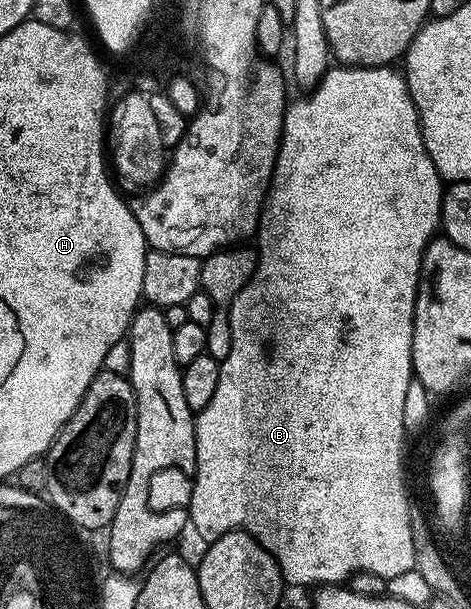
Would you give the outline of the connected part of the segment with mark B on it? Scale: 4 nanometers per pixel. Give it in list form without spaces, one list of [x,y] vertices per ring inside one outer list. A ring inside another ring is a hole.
[[[334,65],[329,68],[326,75],[319,81],[318,86],[313,88],[303,99],[298,99],[286,108],[284,125],[282,126],[282,140],[278,146],[278,156],[274,166],[274,178],[270,181],[270,190],[266,202],[262,208],[258,220],[256,232],[256,250],[258,252],[258,267],[254,275],[244,285],[241,293],[228,305],[230,311],[230,352],[220,363],[220,381],[216,381],[216,393],[204,409],[197,412],[194,421],[194,440],[196,441],[196,465],[194,466],[194,488],[190,498],[190,523],[206,541],[219,539],[229,531],[245,531],[258,540],[258,544],[266,550],[278,562],[278,568],[283,580],[294,587],[317,588],[319,585],[342,585],[345,584],[355,573],[376,573],[385,579],[396,577],[396,573],[408,573],[415,570],[416,548],[412,539],[412,521],[409,513],[412,508],[410,495],[406,492],[406,471],[402,468],[402,446],[408,441],[408,434],[404,427],[404,399],[407,396],[408,385],[414,378],[414,362],[412,361],[412,337],[414,336],[414,306],[418,301],[418,288],[422,282],[422,259],[426,255],[426,249],[434,242],[442,225],[442,192],[444,180],[439,175],[436,165],[432,165],[432,157],[428,157],[428,149],[424,145],[422,127],[418,123],[418,110],[410,96],[410,90],[406,88],[406,80],[401,70],[393,66],[384,67],[347,67]]]

